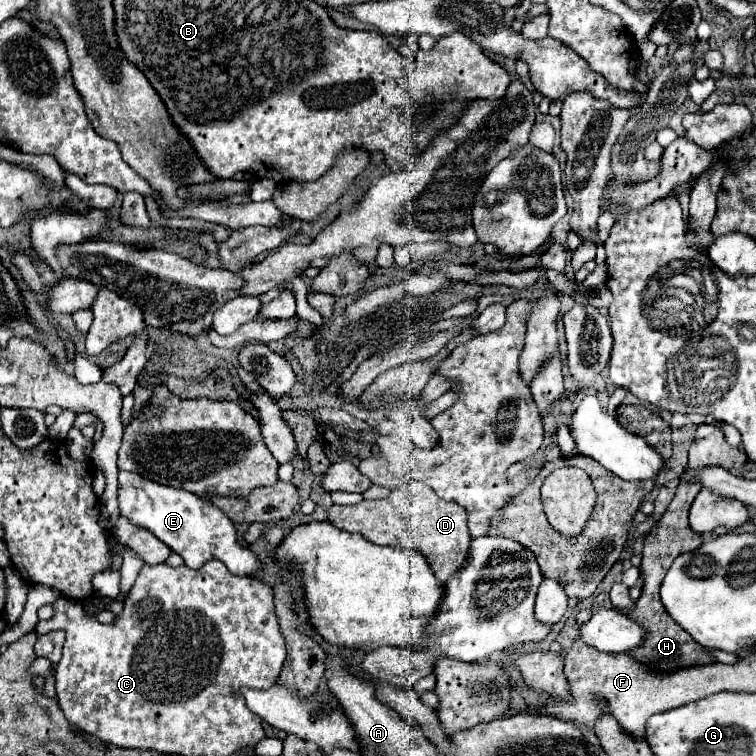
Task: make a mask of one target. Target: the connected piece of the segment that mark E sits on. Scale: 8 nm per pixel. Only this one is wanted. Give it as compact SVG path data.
M120 470L117 498L121 516L144 530L150 530L158 540L180 554L188 568L200 568L208 560L220 560L234 576L250 576L264 570L260 558L238 542L238 532L232 520L218 506L204 502L192 492L160 486L158 482Z

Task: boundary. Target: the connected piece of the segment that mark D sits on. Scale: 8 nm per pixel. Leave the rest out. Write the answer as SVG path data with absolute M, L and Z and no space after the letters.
M408 482L390 492L382 500L362 500L354 506L332 506L328 520L348 532L358 532L374 544L400 546L406 550L418 550L426 556L434 575L443 585L462 566L466 559L470 534L466 528L466 510L454 502L440 500L422 482Z

